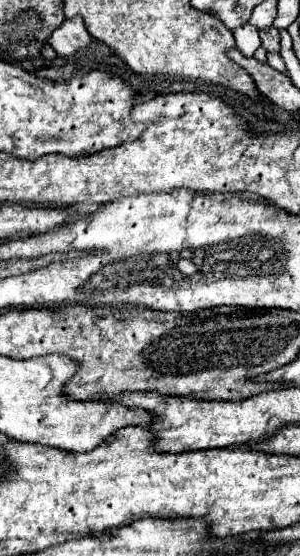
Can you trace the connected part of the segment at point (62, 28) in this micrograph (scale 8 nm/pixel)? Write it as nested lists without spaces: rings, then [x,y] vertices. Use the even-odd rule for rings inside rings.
[[[73,16],[73,18],[65,18],[65,22],[61,22],[55,30],[53,36],[49,38],[49,44],[53,46],[53,50],[59,56],[71,56],[77,50],[85,48],[91,44],[91,34],[87,32],[81,16]]]

